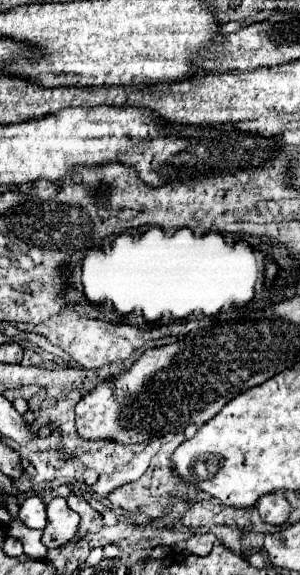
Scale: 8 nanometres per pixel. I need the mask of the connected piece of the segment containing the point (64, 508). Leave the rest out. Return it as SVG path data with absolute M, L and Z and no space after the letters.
M60 496L52 498L46 504L46 512L48 512L48 524L42 534L42 544L48 548L60 548L76 534L80 516L74 510L70 510L66 498Z

